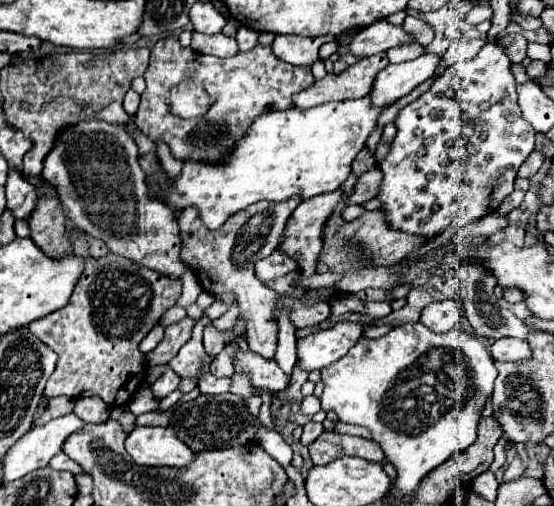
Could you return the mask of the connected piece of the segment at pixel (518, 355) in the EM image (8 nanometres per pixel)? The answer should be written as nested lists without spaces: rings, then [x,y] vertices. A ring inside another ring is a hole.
[[[503,337],[497,339],[491,347],[491,355],[497,361],[513,361],[513,363],[521,363],[527,361],[531,355],[529,343],[521,341],[521,339],[513,339],[513,337]]]

